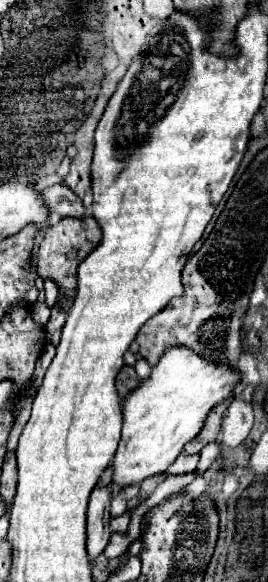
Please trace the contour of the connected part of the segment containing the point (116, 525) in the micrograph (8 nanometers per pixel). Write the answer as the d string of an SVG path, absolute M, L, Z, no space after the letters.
M126 510L122 516L112 518L110 520L110 530L112 532L118 532L118 534L128 534L130 516L132 516L132 510Z

